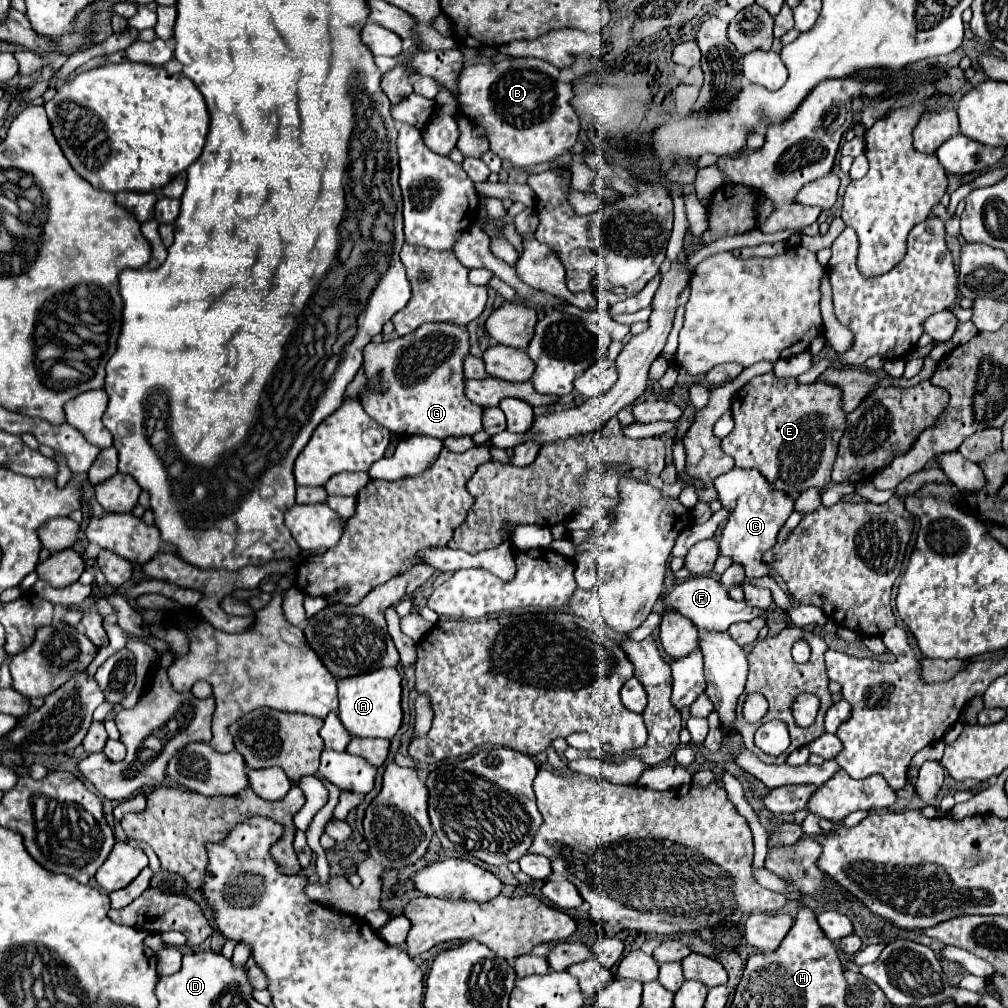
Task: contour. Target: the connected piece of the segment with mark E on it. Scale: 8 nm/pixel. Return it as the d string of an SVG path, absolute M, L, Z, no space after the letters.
M771 372L755 376L731 400L735 420L733 432L721 440L721 450L735 460L739 468L757 468L773 488L785 492L793 500L809 488L825 488L831 480L831 468L837 458L837 442L845 430L845 412L841 412L841 392L825 382L797 384L795 378L777 380Z

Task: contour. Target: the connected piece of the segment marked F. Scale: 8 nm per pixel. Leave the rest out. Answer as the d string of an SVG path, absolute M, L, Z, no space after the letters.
M695 576L695 578L687 578L687 580L681 580L679 584L675 584L675 588L665 594L661 598L661 606L663 606L663 612L679 612L683 614L685 618L689 618L699 632L727 632L727 628L733 624L733 622L741 622L741 620L753 620L757 616L765 616L763 610L757 610L753 606L749 606L747 602L735 602L729 598L729 590L715 578L711 576Z

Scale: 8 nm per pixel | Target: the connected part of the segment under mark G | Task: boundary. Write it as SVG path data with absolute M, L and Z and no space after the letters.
M427 322L407 336L399 336L381 344L367 344L363 370L369 384L359 396L363 410L373 416L375 422L379 422L397 436L427 434L445 440L449 436L473 436L475 432L481 432L483 408L473 404L465 394L463 360L465 356L469 356L469 348L471 344L467 328L453 322Z

